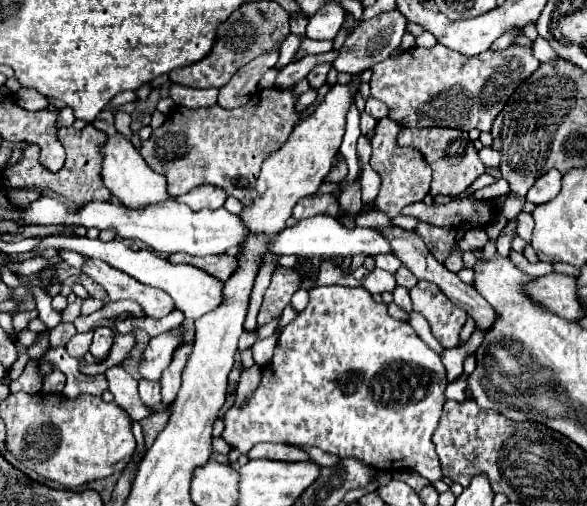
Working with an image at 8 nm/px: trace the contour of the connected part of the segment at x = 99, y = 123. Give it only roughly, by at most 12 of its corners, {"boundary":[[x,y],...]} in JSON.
{"boundary":[[103,110],[92,122],[107,136],[117,134],[112,112]]}

